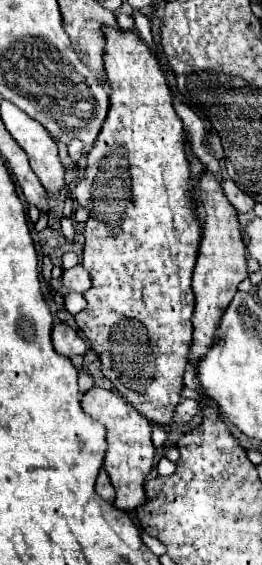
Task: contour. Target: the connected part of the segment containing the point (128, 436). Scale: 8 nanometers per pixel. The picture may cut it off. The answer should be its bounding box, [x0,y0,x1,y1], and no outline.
[82,387,154,511]

